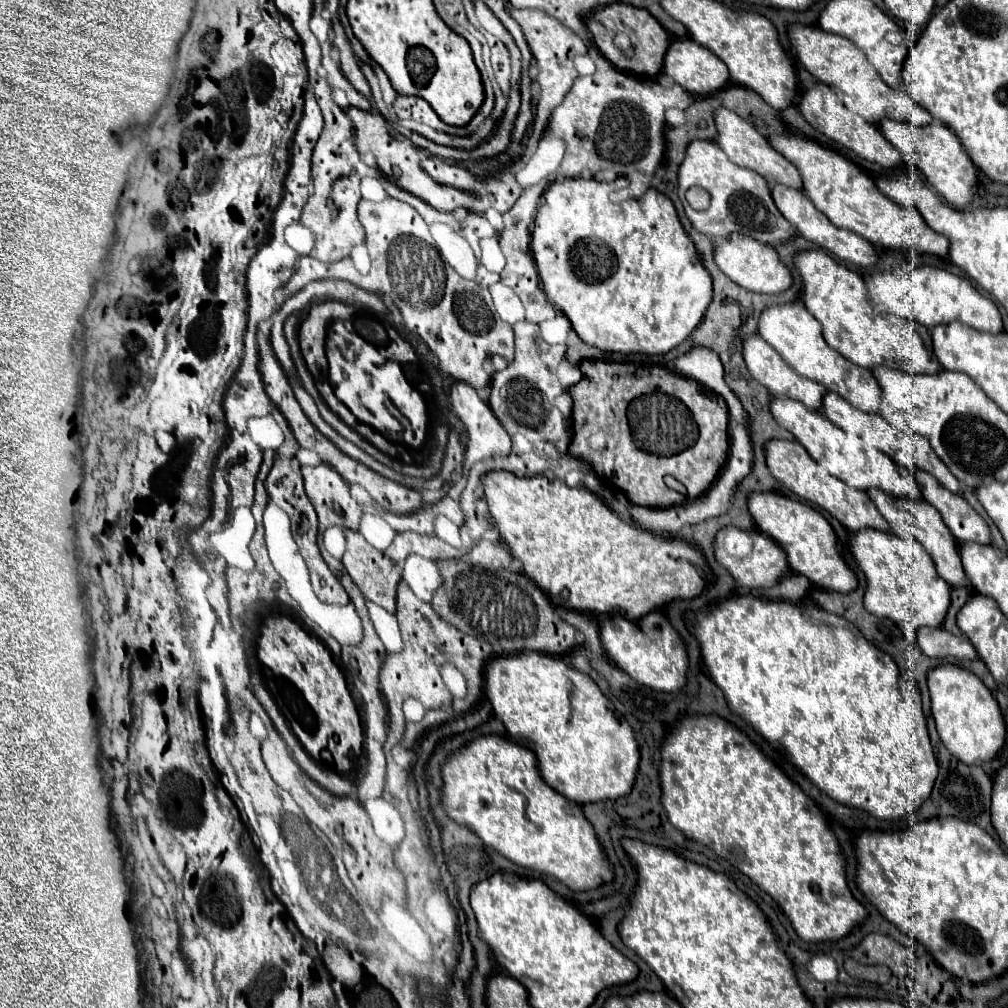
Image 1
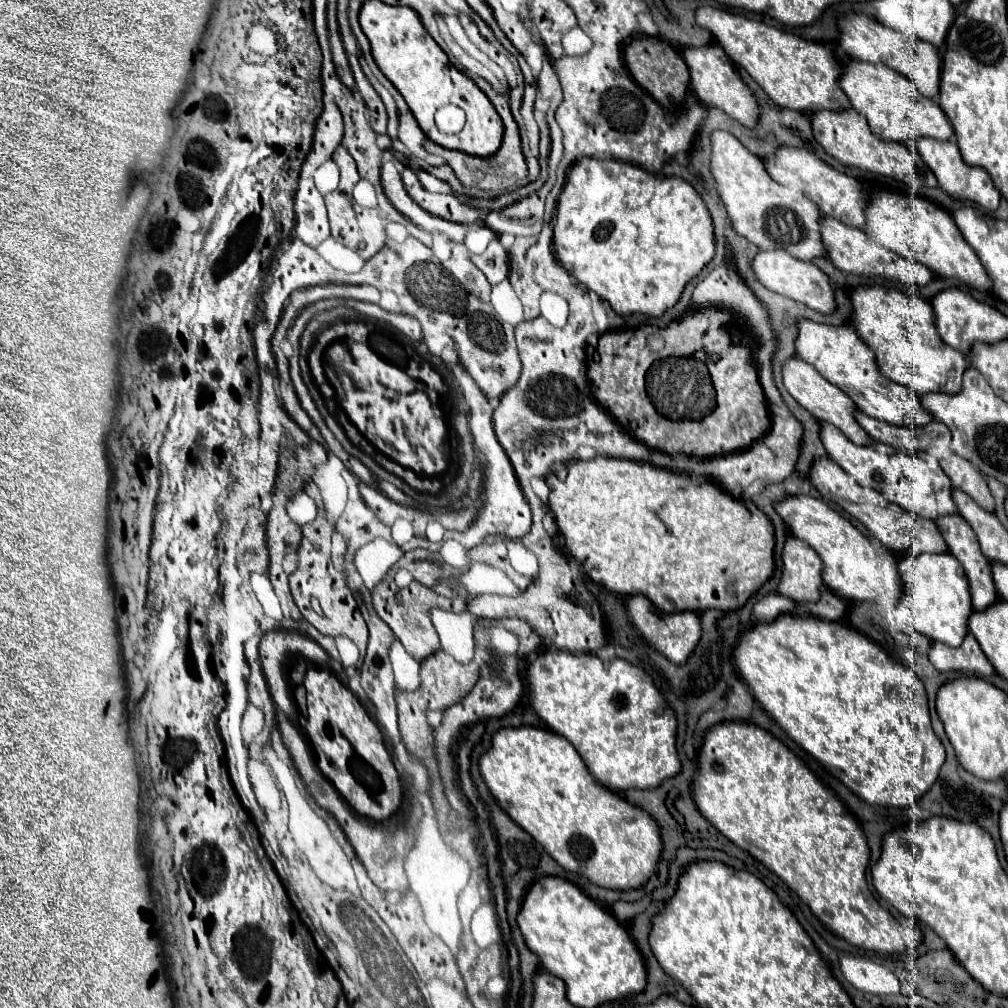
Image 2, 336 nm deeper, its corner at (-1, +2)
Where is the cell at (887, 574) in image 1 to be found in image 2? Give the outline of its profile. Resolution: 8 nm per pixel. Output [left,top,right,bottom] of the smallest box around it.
[900,552,974,646]

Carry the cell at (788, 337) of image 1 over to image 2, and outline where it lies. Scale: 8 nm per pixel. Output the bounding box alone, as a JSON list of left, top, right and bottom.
[796,320,934,428]

